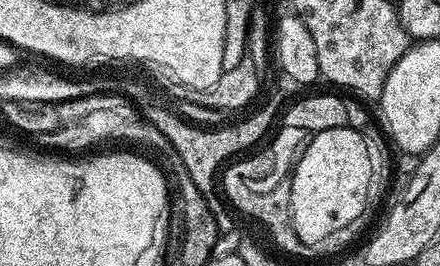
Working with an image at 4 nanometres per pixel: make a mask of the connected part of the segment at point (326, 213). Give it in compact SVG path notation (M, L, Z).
M355 128L324 130L312 138L288 181L290 189L290 224L307 246L315 246L328 234L361 217L368 204L367 192L372 175L368 146Z

